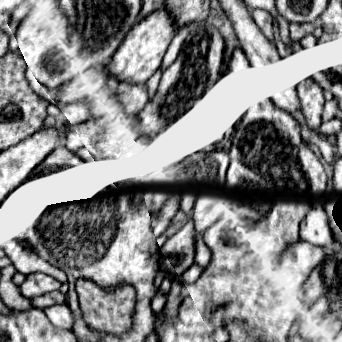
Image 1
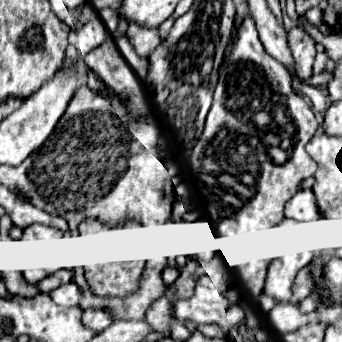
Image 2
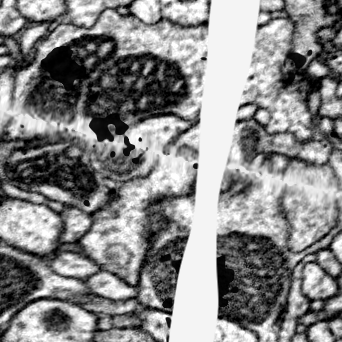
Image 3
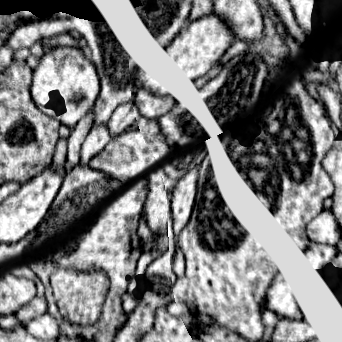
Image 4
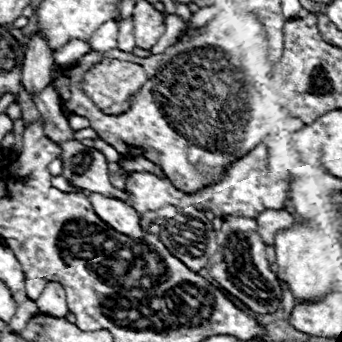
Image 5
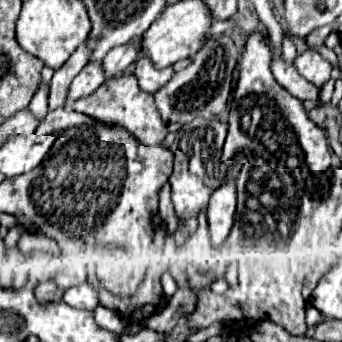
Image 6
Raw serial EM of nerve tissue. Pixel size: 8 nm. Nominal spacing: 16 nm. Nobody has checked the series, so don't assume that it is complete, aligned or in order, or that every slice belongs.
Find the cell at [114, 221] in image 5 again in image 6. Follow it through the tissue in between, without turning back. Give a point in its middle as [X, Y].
[221, 210]

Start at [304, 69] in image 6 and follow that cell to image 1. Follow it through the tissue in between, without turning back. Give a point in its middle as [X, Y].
[311, 97]

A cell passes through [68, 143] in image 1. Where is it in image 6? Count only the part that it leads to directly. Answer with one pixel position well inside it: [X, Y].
[89, 80]

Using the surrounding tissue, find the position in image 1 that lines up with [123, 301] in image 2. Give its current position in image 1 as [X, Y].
[117, 337]

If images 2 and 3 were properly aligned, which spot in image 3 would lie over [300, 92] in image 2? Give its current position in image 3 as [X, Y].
[32, 55]

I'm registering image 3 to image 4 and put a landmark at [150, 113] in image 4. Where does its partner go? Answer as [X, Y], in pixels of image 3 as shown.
[85, 223]

